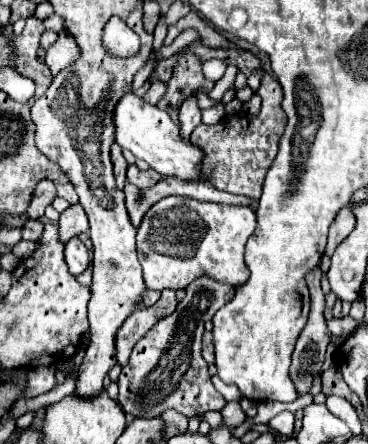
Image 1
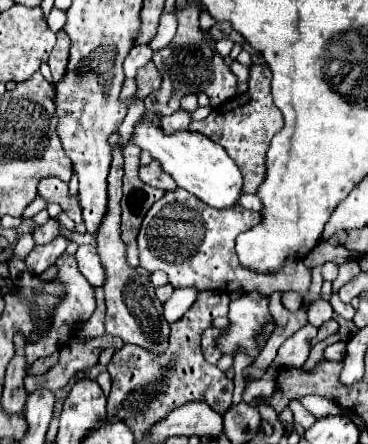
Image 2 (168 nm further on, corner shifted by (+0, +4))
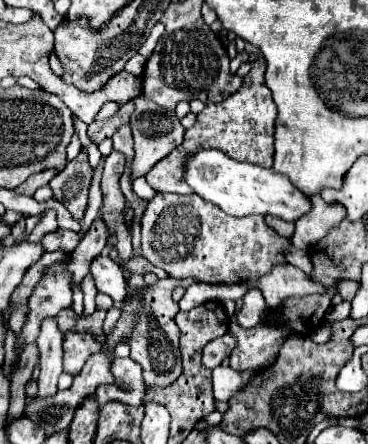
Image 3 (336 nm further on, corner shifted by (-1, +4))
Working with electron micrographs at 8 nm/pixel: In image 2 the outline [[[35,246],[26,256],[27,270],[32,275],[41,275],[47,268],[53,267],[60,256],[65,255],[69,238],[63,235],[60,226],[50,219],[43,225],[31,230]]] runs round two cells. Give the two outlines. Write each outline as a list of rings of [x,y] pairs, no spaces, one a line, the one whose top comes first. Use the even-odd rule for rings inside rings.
[[[50,219],[43,225],[38,225],[35,229],[31,230],[31,235],[35,241],[35,245],[45,245],[52,243],[52,240],[62,236],[60,226],[54,220]]]
[[[62,235],[52,240],[52,243],[33,246],[25,259],[27,270],[32,275],[41,275],[47,268],[53,267],[60,256],[65,255],[69,243],[69,238]]]

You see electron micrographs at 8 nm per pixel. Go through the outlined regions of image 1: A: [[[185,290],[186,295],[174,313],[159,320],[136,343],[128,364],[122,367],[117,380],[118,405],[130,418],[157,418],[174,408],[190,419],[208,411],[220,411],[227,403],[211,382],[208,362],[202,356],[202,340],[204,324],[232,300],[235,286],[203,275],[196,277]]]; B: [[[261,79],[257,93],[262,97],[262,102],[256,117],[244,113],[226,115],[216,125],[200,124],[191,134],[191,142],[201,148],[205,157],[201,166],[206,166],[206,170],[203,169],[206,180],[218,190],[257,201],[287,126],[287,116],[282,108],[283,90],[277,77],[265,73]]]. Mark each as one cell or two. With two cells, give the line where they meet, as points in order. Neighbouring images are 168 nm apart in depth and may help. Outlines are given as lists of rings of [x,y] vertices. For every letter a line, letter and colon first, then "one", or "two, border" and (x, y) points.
A: one
B: one

